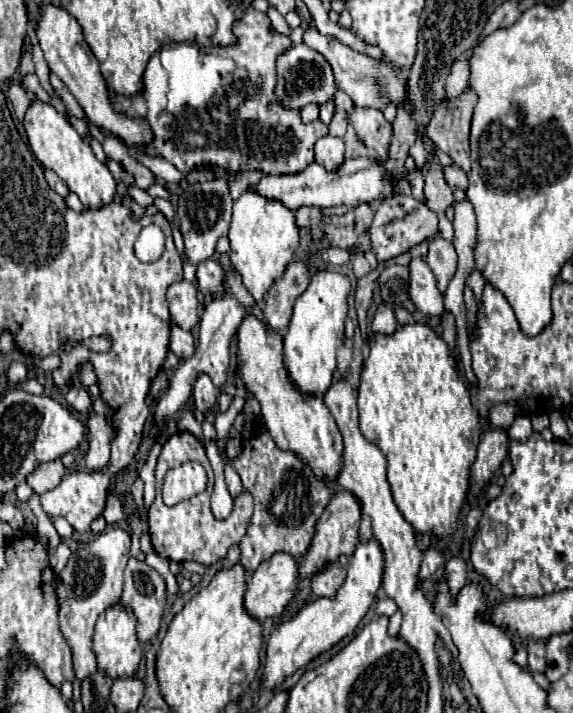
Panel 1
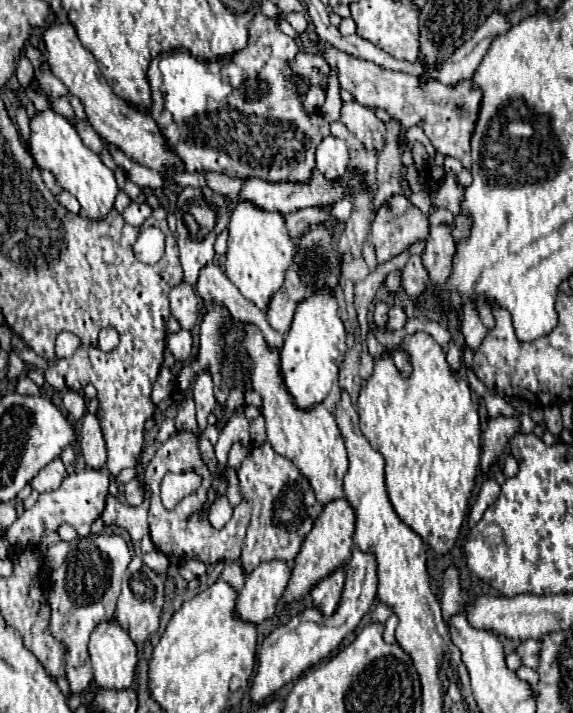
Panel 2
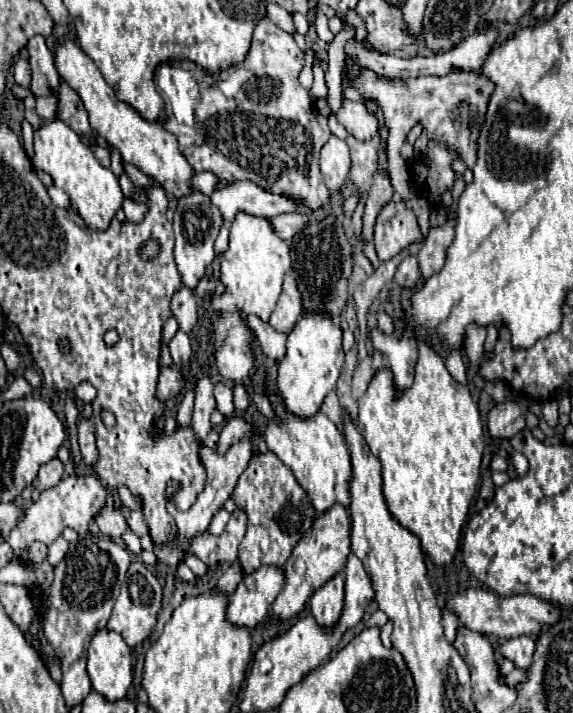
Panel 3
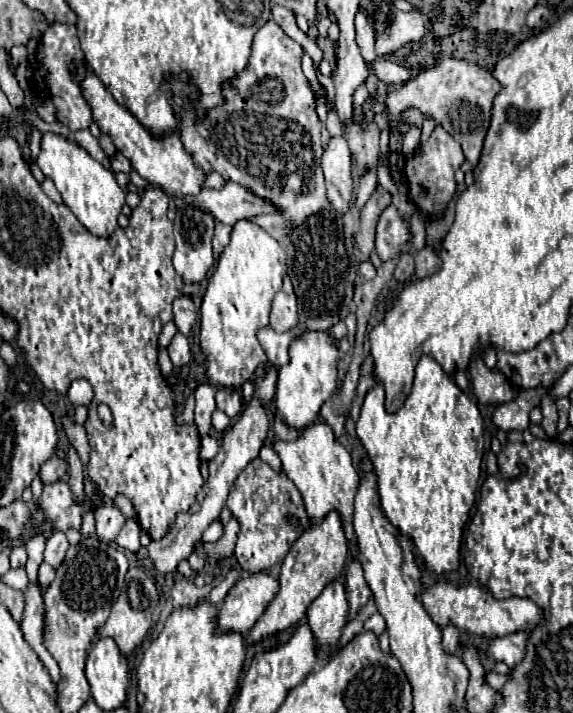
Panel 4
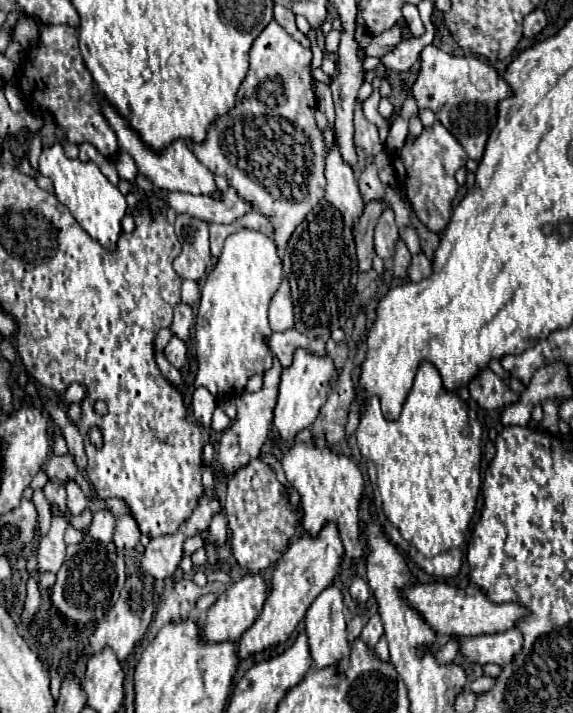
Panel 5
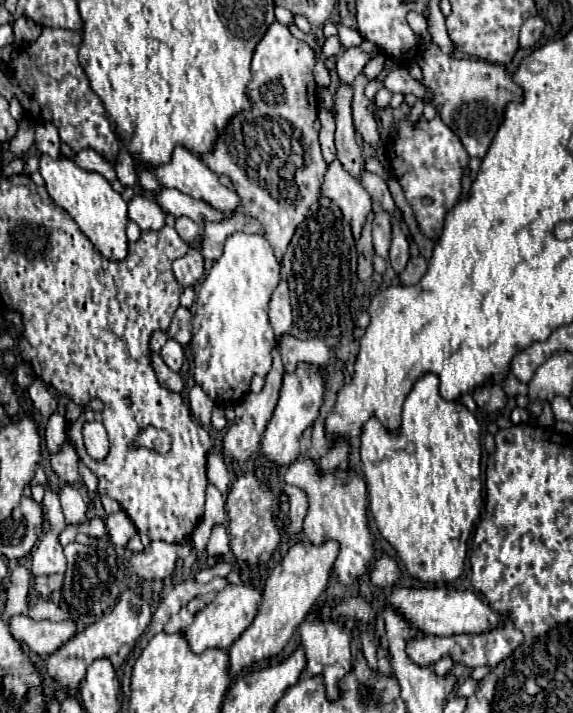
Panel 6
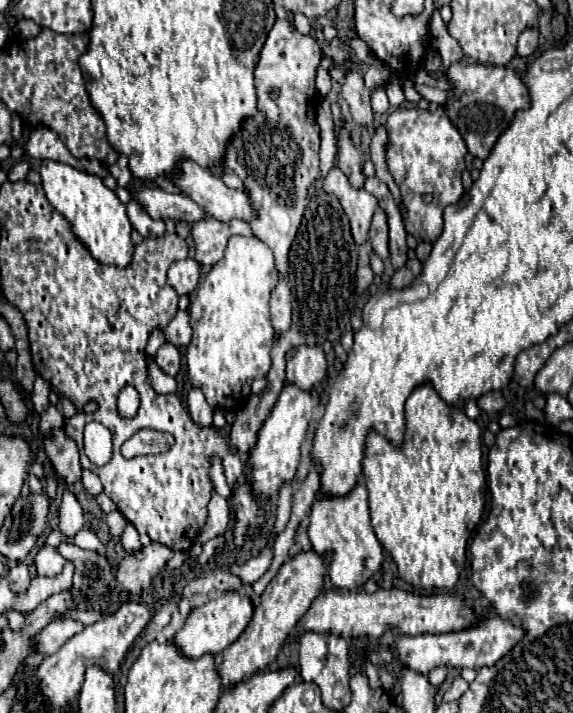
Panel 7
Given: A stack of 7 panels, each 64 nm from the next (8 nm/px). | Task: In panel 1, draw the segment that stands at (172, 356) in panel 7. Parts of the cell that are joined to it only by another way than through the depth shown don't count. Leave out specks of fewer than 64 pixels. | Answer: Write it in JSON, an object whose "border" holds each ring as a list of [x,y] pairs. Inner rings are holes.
{"border":[[[174,326],[170,332],[170,350],[180,358],[186,360],[194,354],[194,338],[192,332],[182,330],[180,326]]]}

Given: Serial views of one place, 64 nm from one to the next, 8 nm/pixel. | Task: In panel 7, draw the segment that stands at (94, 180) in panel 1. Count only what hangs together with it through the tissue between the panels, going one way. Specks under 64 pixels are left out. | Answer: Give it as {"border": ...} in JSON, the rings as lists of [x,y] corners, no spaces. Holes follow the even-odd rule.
{"border":[[[44,160],[40,164],[40,176],[50,206],[68,220],[74,236],[86,246],[92,258],[100,264],[126,268],[134,256],[134,242],[130,236],[132,226],[126,216],[126,206],[116,194],[106,188],[98,176],[54,160]]]}

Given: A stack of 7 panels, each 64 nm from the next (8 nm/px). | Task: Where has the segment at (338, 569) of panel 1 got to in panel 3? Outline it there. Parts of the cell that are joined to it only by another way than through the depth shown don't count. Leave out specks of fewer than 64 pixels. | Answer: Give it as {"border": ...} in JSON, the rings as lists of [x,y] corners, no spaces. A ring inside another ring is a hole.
{"border":[[[336,574],[310,598],[310,614],[322,628],[332,628],[344,610],[344,578]]]}

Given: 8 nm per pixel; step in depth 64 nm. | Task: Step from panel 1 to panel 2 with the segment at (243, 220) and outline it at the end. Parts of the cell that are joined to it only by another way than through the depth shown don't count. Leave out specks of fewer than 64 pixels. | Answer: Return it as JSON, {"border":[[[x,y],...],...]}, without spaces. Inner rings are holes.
{"border":[[[238,204],[230,216],[226,276],[240,294],[256,304],[262,312],[268,310],[272,296],[282,288],[284,272],[292,266],[294,244],[284,228],[284,218],[278,212],[264,212],[252,204]]]}

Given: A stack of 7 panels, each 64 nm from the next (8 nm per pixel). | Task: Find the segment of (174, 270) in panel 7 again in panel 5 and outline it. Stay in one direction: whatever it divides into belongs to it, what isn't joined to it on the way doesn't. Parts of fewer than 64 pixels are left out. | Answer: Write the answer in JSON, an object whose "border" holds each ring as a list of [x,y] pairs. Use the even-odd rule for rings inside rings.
{"border":[[[178,214],[176,236],[182,244],[182,252],[174,260],[176,274],[182,280],[200,280],[206,272],[206,260],[212,260],[208,252],[208,222]]]}

